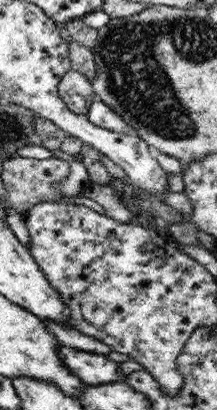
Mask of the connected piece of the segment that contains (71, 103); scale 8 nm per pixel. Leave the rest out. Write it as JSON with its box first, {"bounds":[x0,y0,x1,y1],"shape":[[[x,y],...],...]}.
{"bounds":[58,70,97,116],"shape":[[[71,70],[59,83],[58,93],[65,106],[79,116],[86,116],[93,101],[97,100],[91,81],[75,70]]]}

